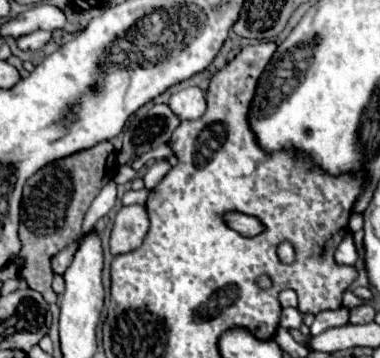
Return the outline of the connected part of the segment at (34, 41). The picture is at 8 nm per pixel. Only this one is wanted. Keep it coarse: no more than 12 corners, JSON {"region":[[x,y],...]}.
{"region":[[37,30],[17,38],[21,50],[39,50],[51,40],[51,32]]}

